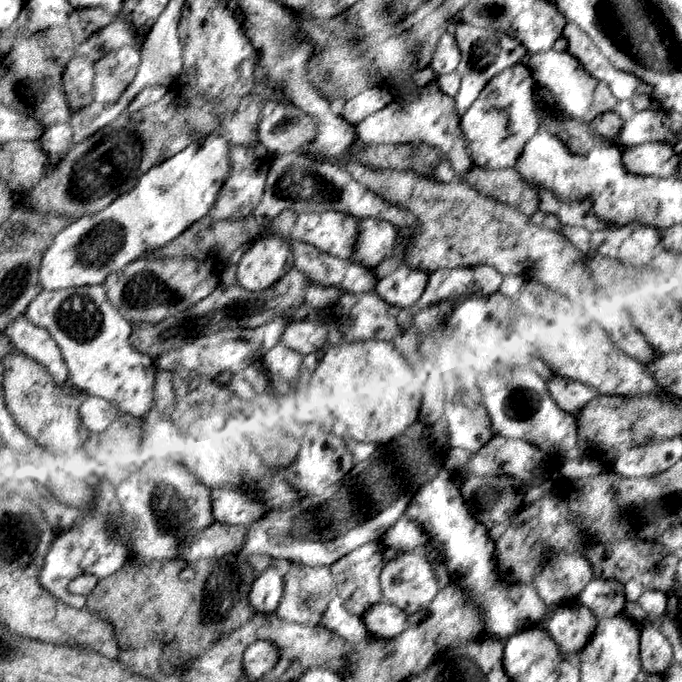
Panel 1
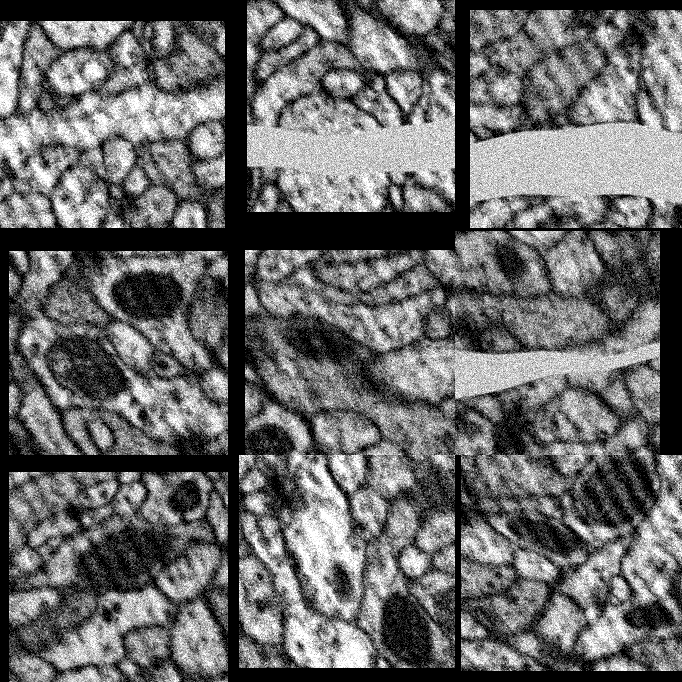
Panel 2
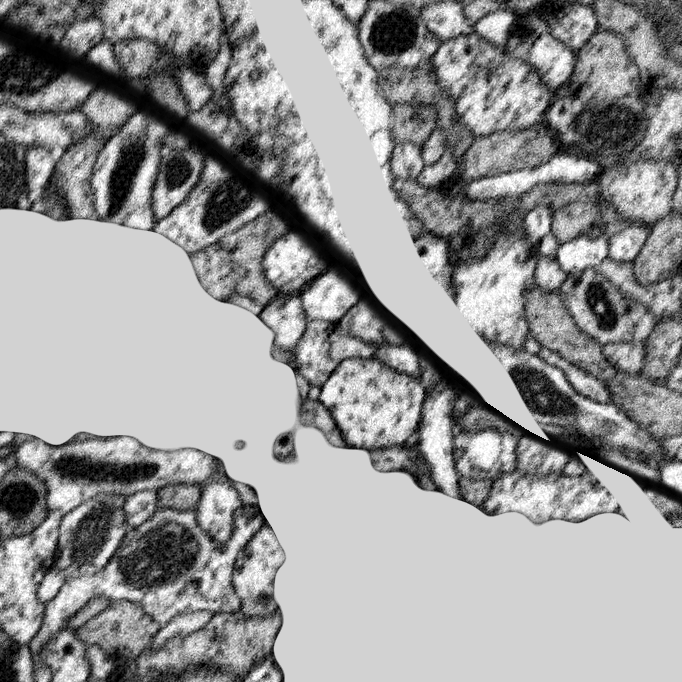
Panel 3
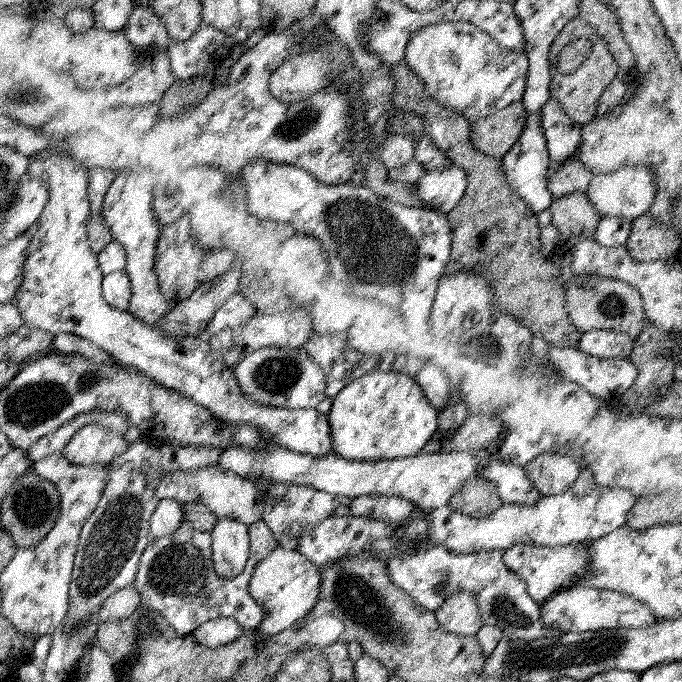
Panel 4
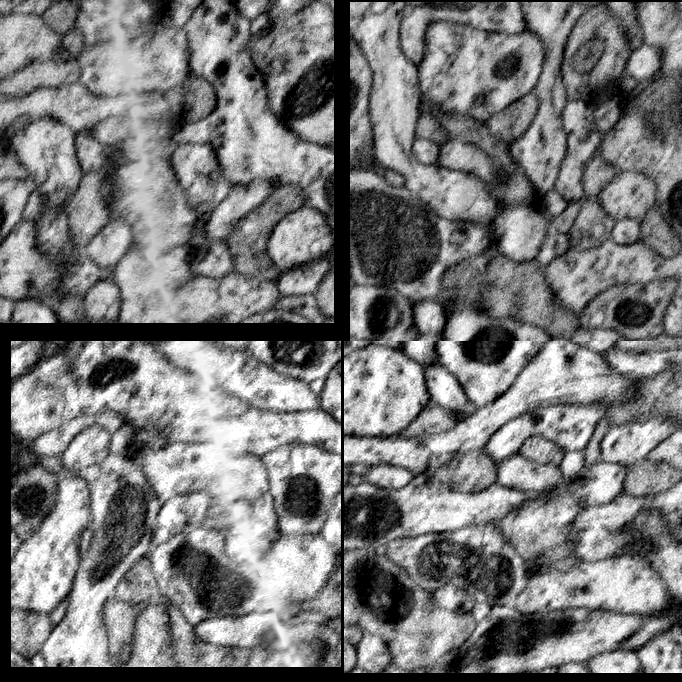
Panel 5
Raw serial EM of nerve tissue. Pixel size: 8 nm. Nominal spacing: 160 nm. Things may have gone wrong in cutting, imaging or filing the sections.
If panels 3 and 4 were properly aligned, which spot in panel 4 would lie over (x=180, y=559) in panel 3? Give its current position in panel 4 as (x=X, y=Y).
(x=192, y=569)

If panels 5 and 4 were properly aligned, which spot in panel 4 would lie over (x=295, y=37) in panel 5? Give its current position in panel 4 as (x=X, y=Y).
(x=296, y=60)

